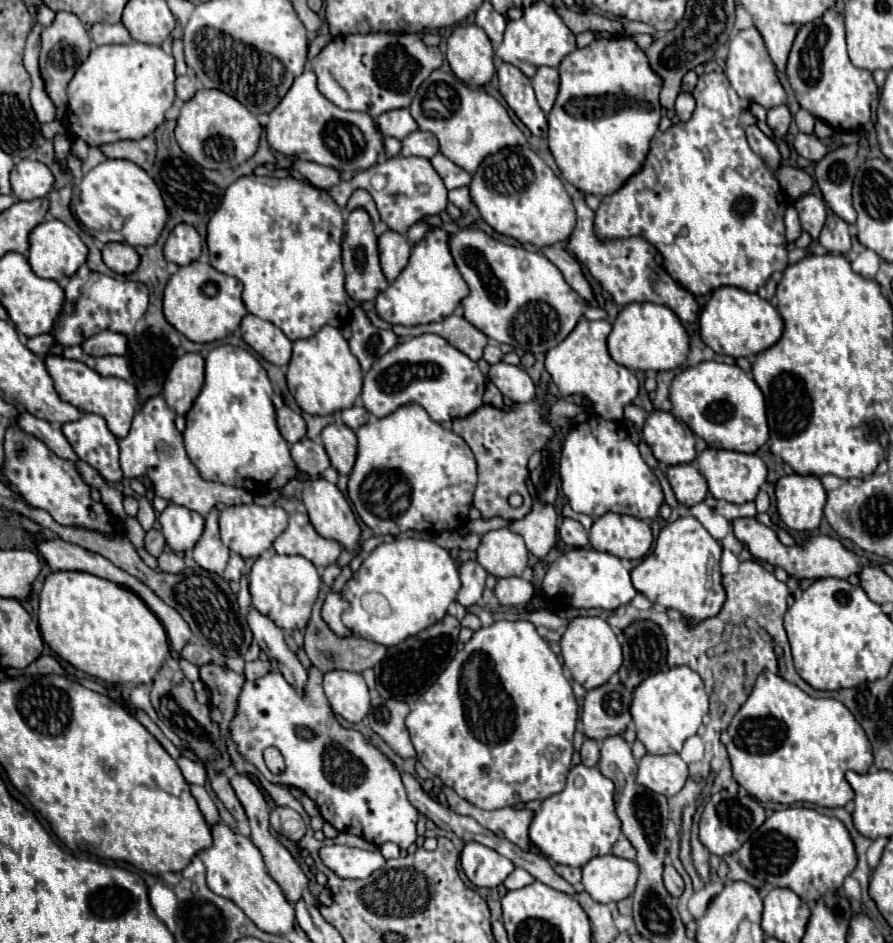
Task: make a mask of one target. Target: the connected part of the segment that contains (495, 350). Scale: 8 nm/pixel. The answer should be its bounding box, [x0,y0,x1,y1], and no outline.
[484,341,504,365]

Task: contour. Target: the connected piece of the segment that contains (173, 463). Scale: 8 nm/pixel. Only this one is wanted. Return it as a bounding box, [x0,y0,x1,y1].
[118,395,252,515]

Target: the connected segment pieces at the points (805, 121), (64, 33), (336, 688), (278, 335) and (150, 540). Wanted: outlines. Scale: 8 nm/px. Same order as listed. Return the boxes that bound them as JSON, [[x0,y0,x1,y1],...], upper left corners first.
[[794,109,814,133],[40,11,92,119],[324,673,370,723],[240,315,292,367],[144,529,166,557]]

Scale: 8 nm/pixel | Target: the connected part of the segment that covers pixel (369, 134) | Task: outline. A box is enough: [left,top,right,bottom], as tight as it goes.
[266,69,382,171]

